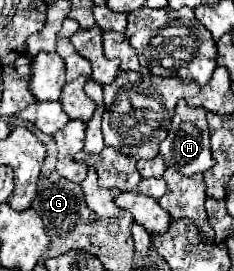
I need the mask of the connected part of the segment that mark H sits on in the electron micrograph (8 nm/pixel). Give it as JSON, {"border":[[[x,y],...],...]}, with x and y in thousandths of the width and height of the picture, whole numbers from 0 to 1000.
{"border":[[[786,365],[761,373],[752,424],[735,439],[735,461],[726,461],[726,491],[684,528],[684,572],[726,624],[761,624],[786,646],[872,638],[880,624],[897,624],[915,609],[915,587],[897,572],[897,483],[880,461],[880,410],[803,395]]]}

